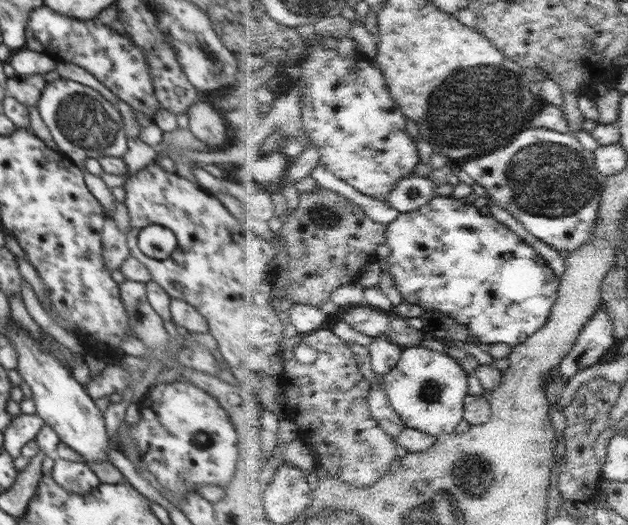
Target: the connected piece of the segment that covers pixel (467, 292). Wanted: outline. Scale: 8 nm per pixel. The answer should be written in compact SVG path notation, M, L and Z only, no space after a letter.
M437 196L428 205L418 211L401 212L400 217L388 226L387 244L392 249L392 254L386 260L390 262L390 272L396 280L397 286L404 294L405 299L413 304L419 305L425 310L438 309L452 317L455 317L465 326L470 326L480 344L490 345L491 343L508 343L513 348L525 341L528 341L537 334L552 318L553 309L557 305L561 288L561 276L550 265L550 262L535 248L530 245L522 235L515 233L508 225L502 223L491 214L484 215L480 208L475 205L468 205L464 199L455 199L451 196Z

